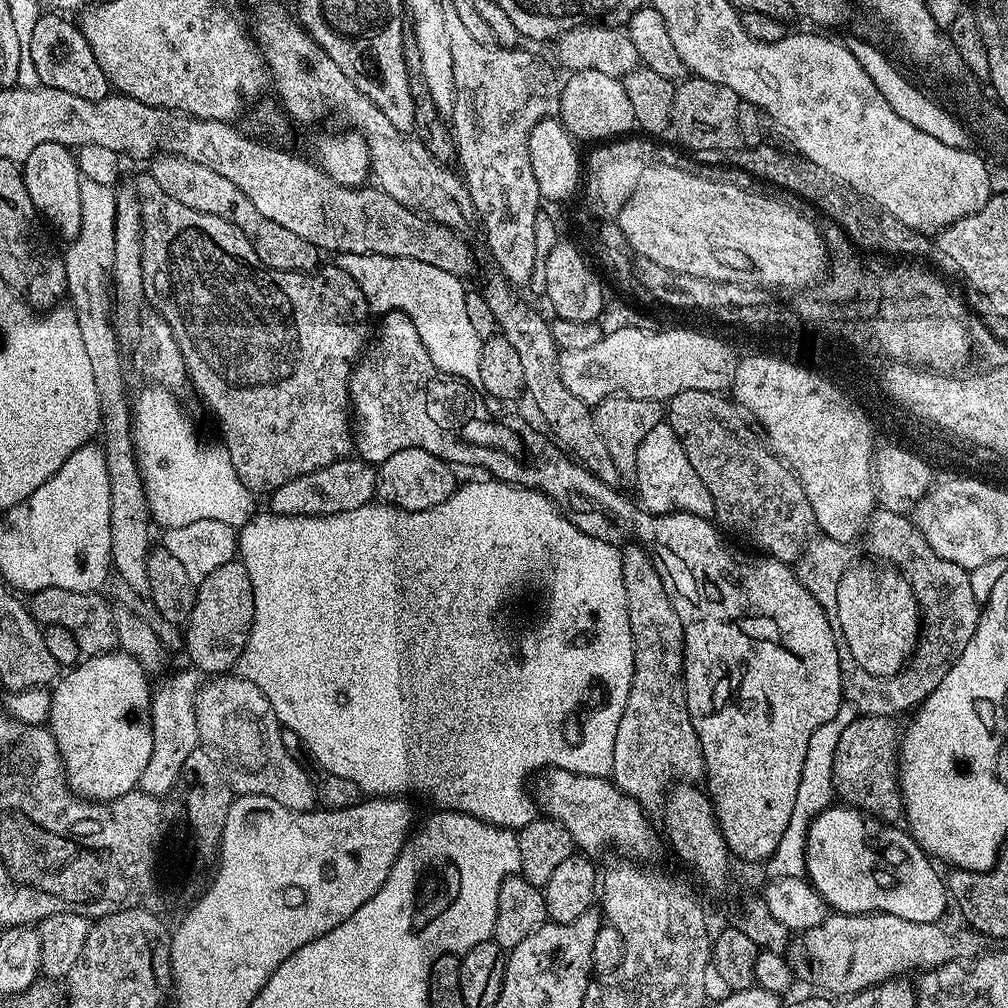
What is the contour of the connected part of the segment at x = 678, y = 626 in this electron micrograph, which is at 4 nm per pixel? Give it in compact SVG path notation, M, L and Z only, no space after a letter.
M636 542L629 543L620 554L622 582L626 586L626 610L630 614L630 634L634 642L634 678L626 698L626 710L622 710L622 722L618 722L618 734L614 734L614 762L610 779L630 798L637 800L641 808L652 810L656 803L657 807L665 799L674 782L699 781L704 776L704 759L686 706L682 622L678 622L678 614L672 599L666 594L666 586L662 586L662 578L649 549L640 546Z

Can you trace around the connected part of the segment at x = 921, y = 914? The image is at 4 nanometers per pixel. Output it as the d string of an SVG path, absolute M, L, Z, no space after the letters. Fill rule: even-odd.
M834 804L813 817L807 830L807 848L804 851L805 873L809 883L837 912L860 915L884 912L919 924L939 923L947 904L950 904L943 875L938 874L935 863L910 832L886 824L889 823L869 817L845 804Z

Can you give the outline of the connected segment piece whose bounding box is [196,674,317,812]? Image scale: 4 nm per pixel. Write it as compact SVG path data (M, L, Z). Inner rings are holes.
M239 674L212 678L196 694L196 717L200 743L207 748L224 772L236 796L265 796L282 802L291 812L310 812L317 807L313 777L282 746L281 722L266 694L254 682Z

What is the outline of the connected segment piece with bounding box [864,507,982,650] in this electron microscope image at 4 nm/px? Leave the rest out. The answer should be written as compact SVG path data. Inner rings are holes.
M877 507L872 512L872 516L865 528L865 542L869 550L879 557L877 558L879 561L900 569L902 575L911 584L914 596L918 598L936 598L934 606L938 606L938 610L940 610L938 616L952 616L952 620L954 620L952 624L966 624L966 626L958 626L958 634L954 634L954 638L958 636L958 646L954 646L954 650L960 648L960 646L966 646L966 642L970 642L970 638L976 629L976 623L980 621L982 608L974 598L969 569L940 559L940 556L936 555L934 548L926 541L925 536L916 528L915 521L905 513Z

